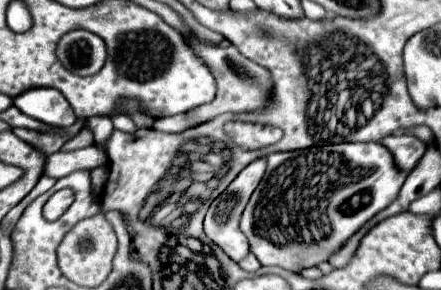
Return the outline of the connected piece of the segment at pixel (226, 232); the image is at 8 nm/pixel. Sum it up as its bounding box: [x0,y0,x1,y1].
[205,158,265,262]

